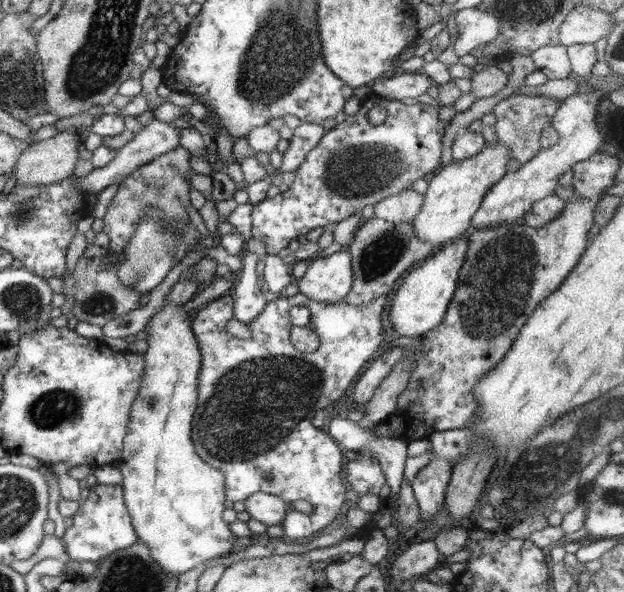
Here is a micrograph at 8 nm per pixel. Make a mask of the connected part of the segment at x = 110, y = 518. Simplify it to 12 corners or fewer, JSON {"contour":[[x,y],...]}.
{"contour":[[96,483],[62,539],[99,562],[139,541],[121,484]]}

